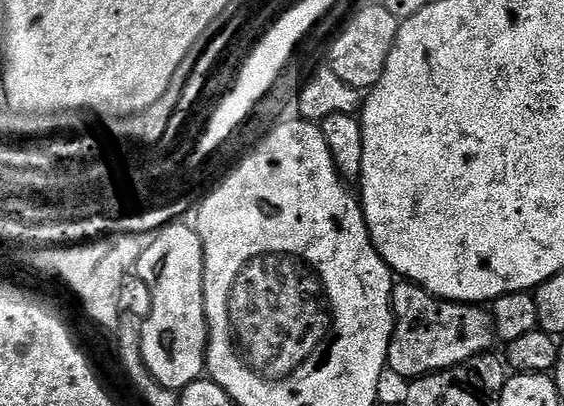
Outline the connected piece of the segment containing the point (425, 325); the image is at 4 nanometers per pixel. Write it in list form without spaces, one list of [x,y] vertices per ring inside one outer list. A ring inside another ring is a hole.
[[[397,281],[393,284],[393,336],[389,346],[390,372],[402,375],[405,381],[420,379],[422,375],[432,375],[434,371],[446,371],[448,367],[459,365],[476,355],[484,355],[495,343],[493,317],[484,306],[475,303],[452,303],[449,299],[438,299],[425,291],[418,283]]]

